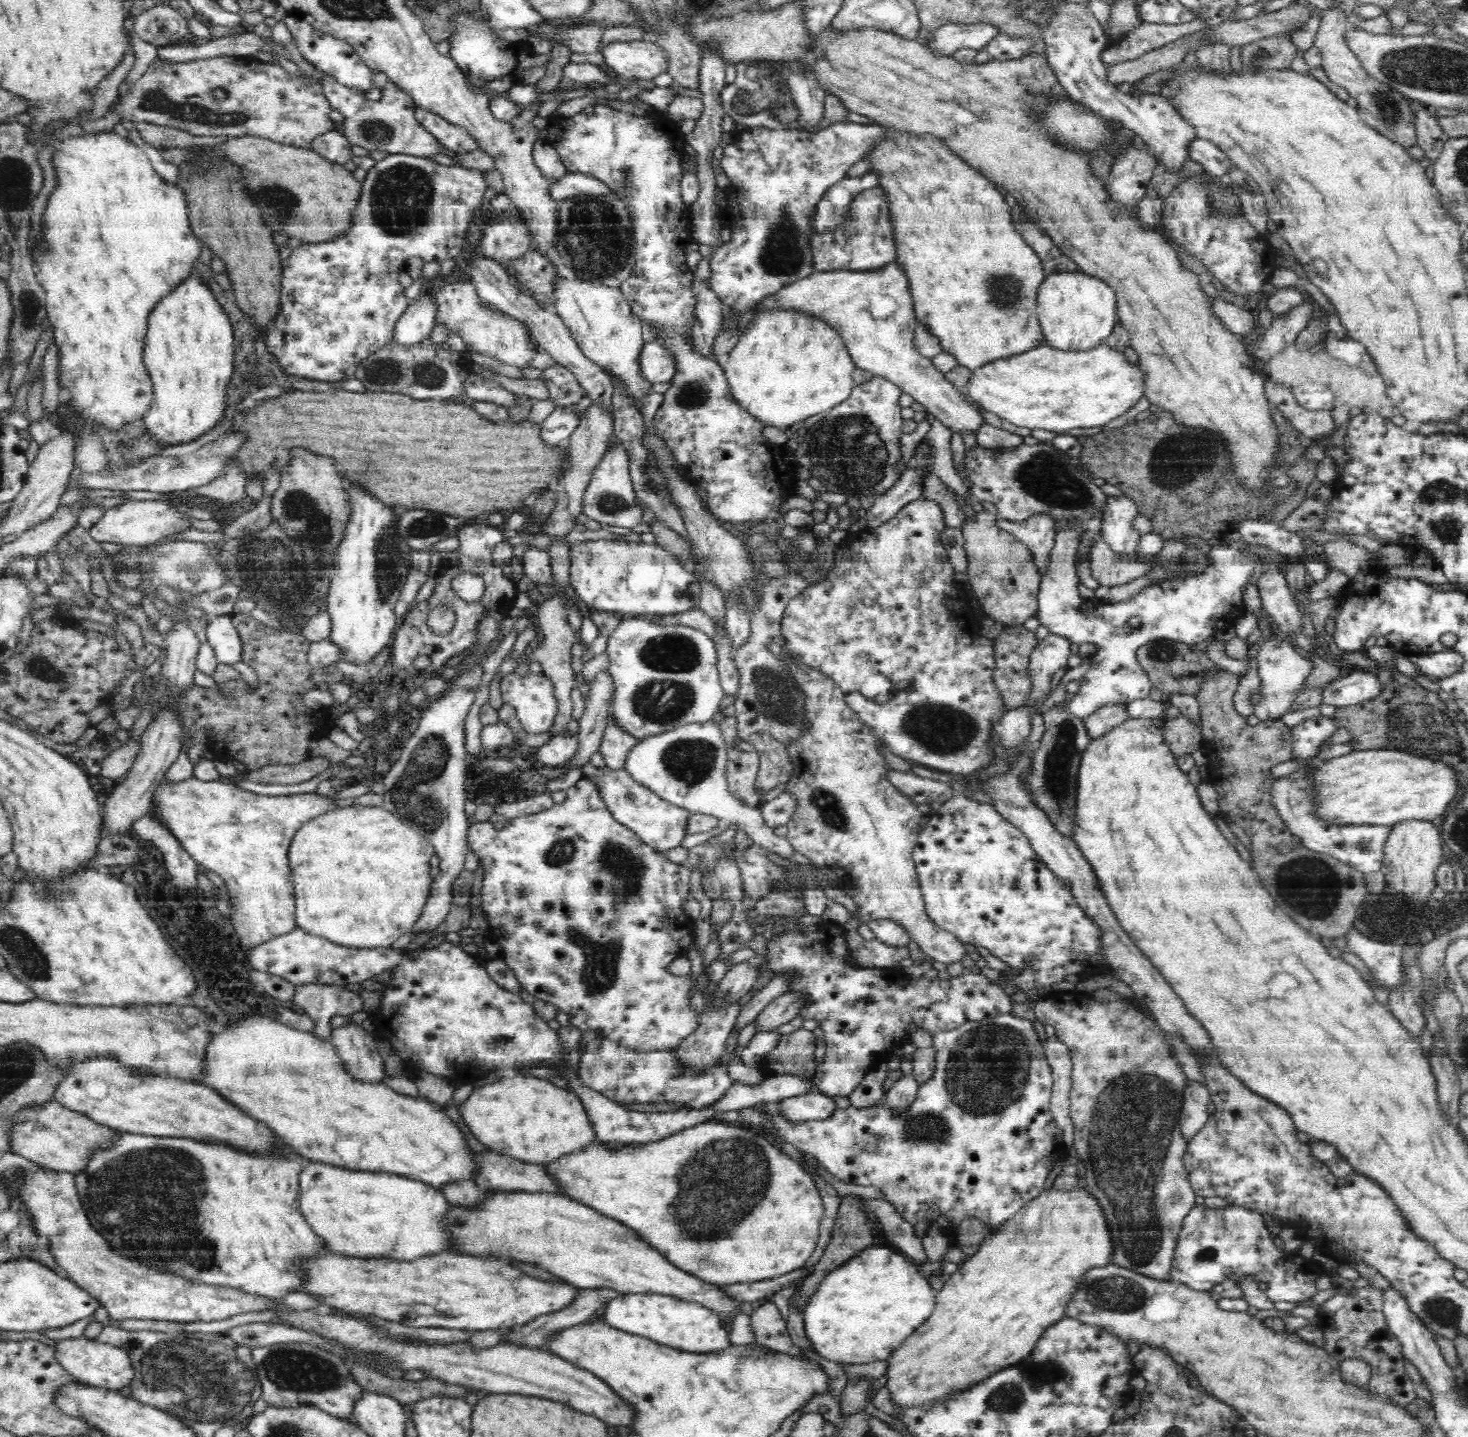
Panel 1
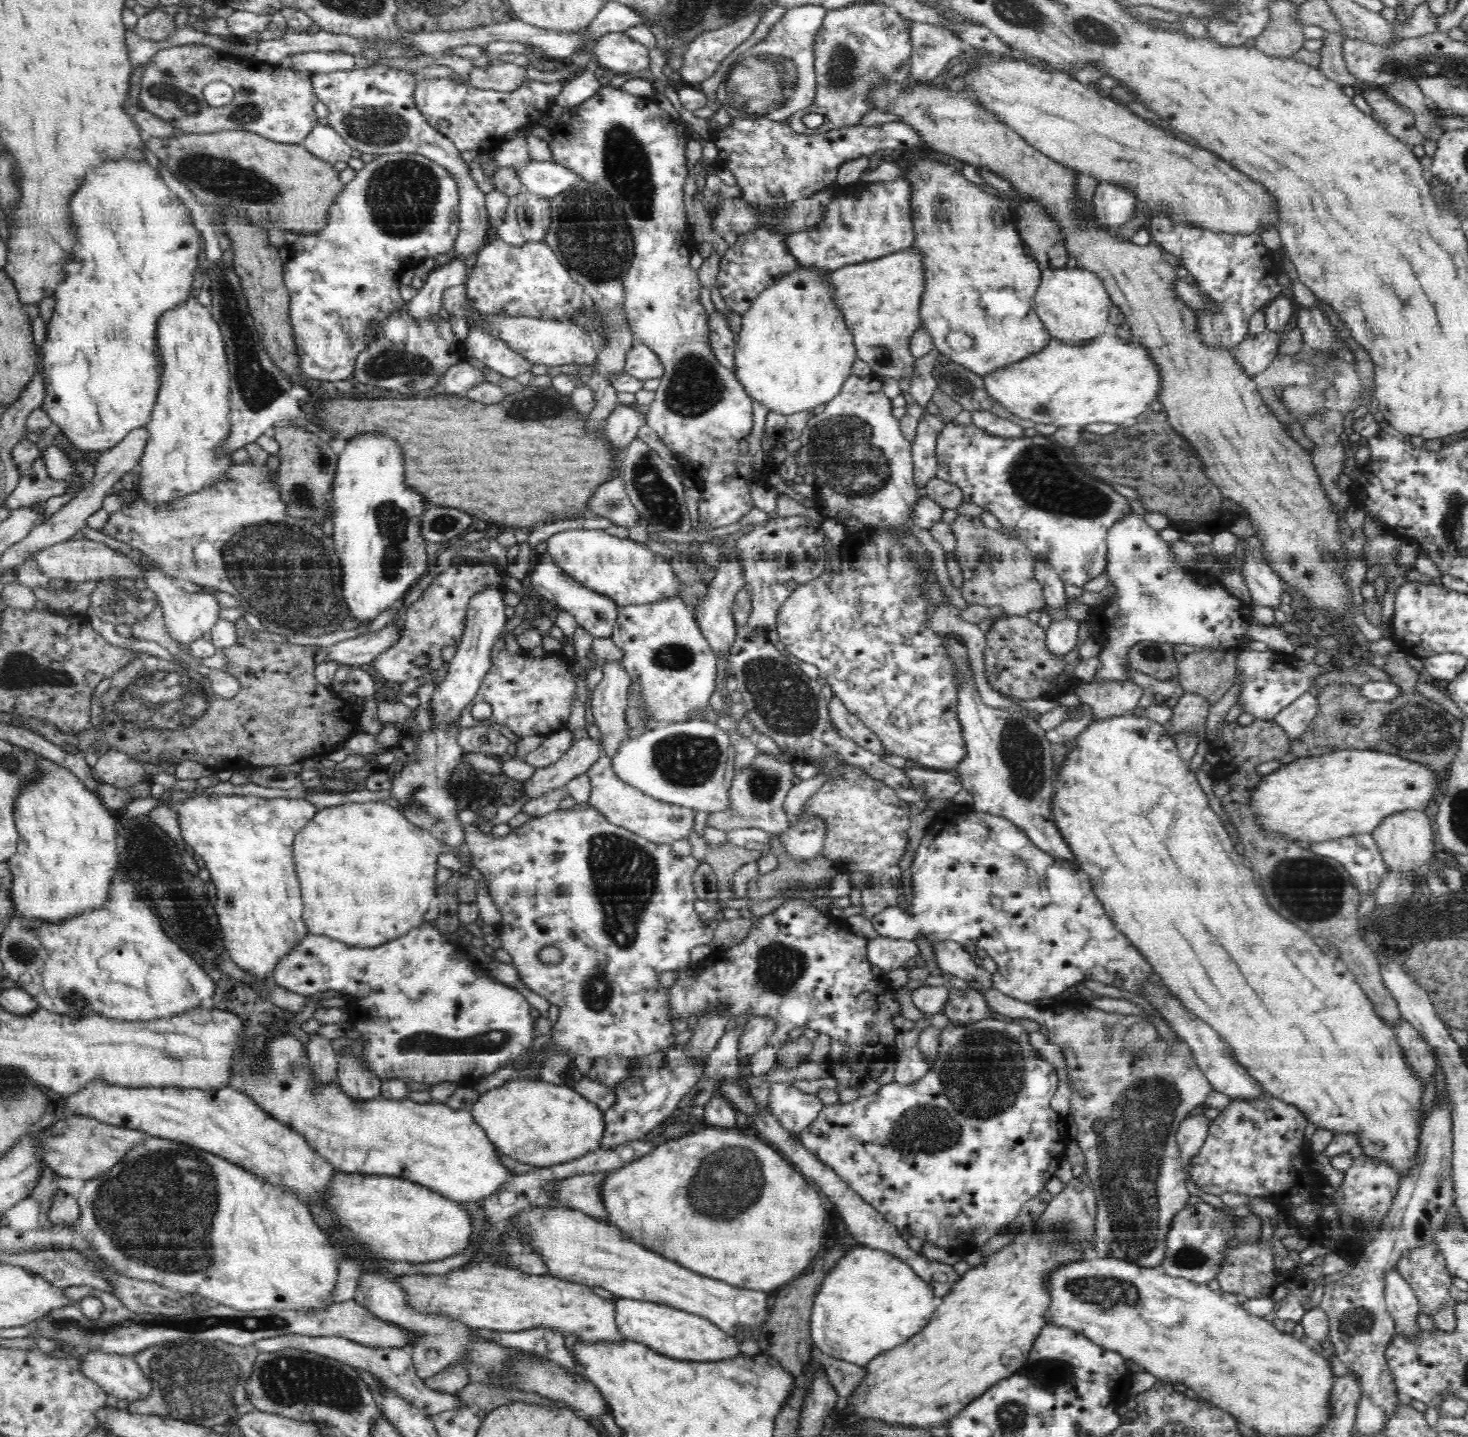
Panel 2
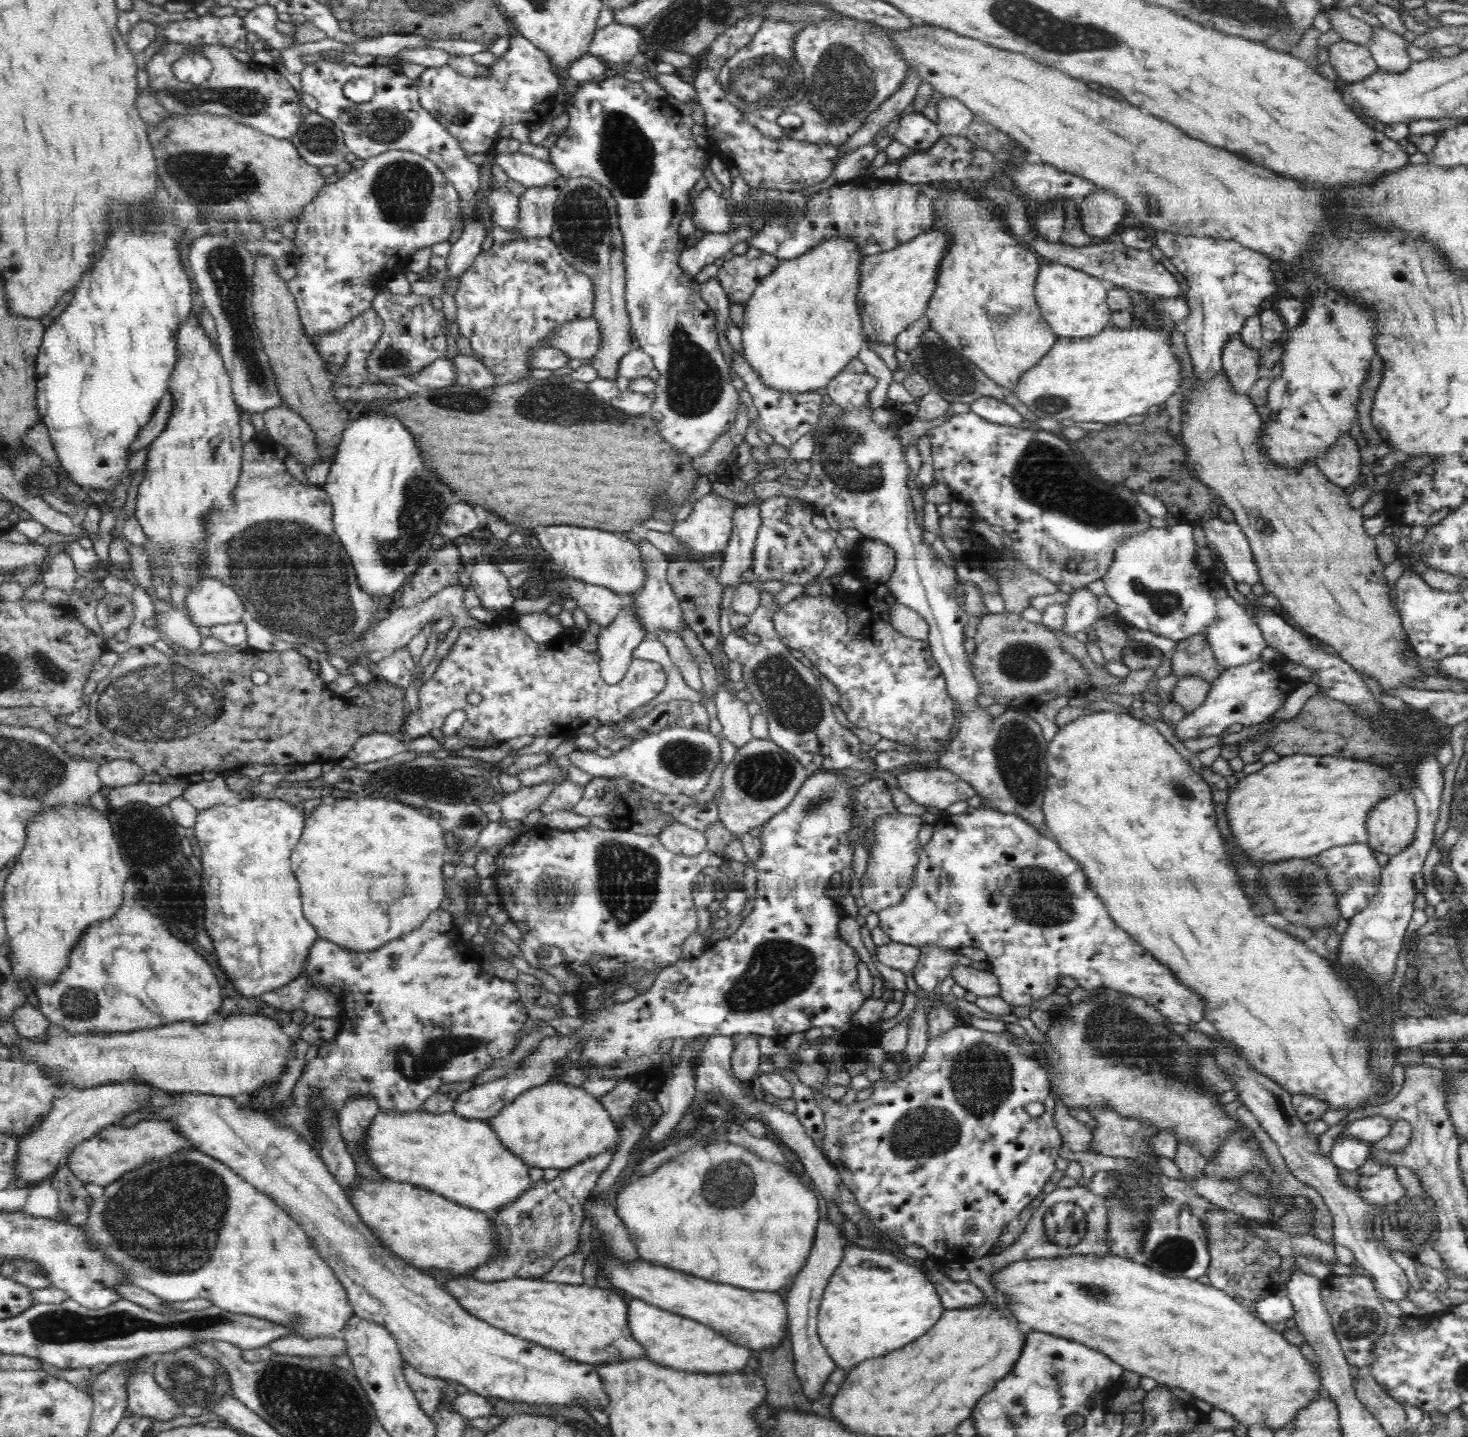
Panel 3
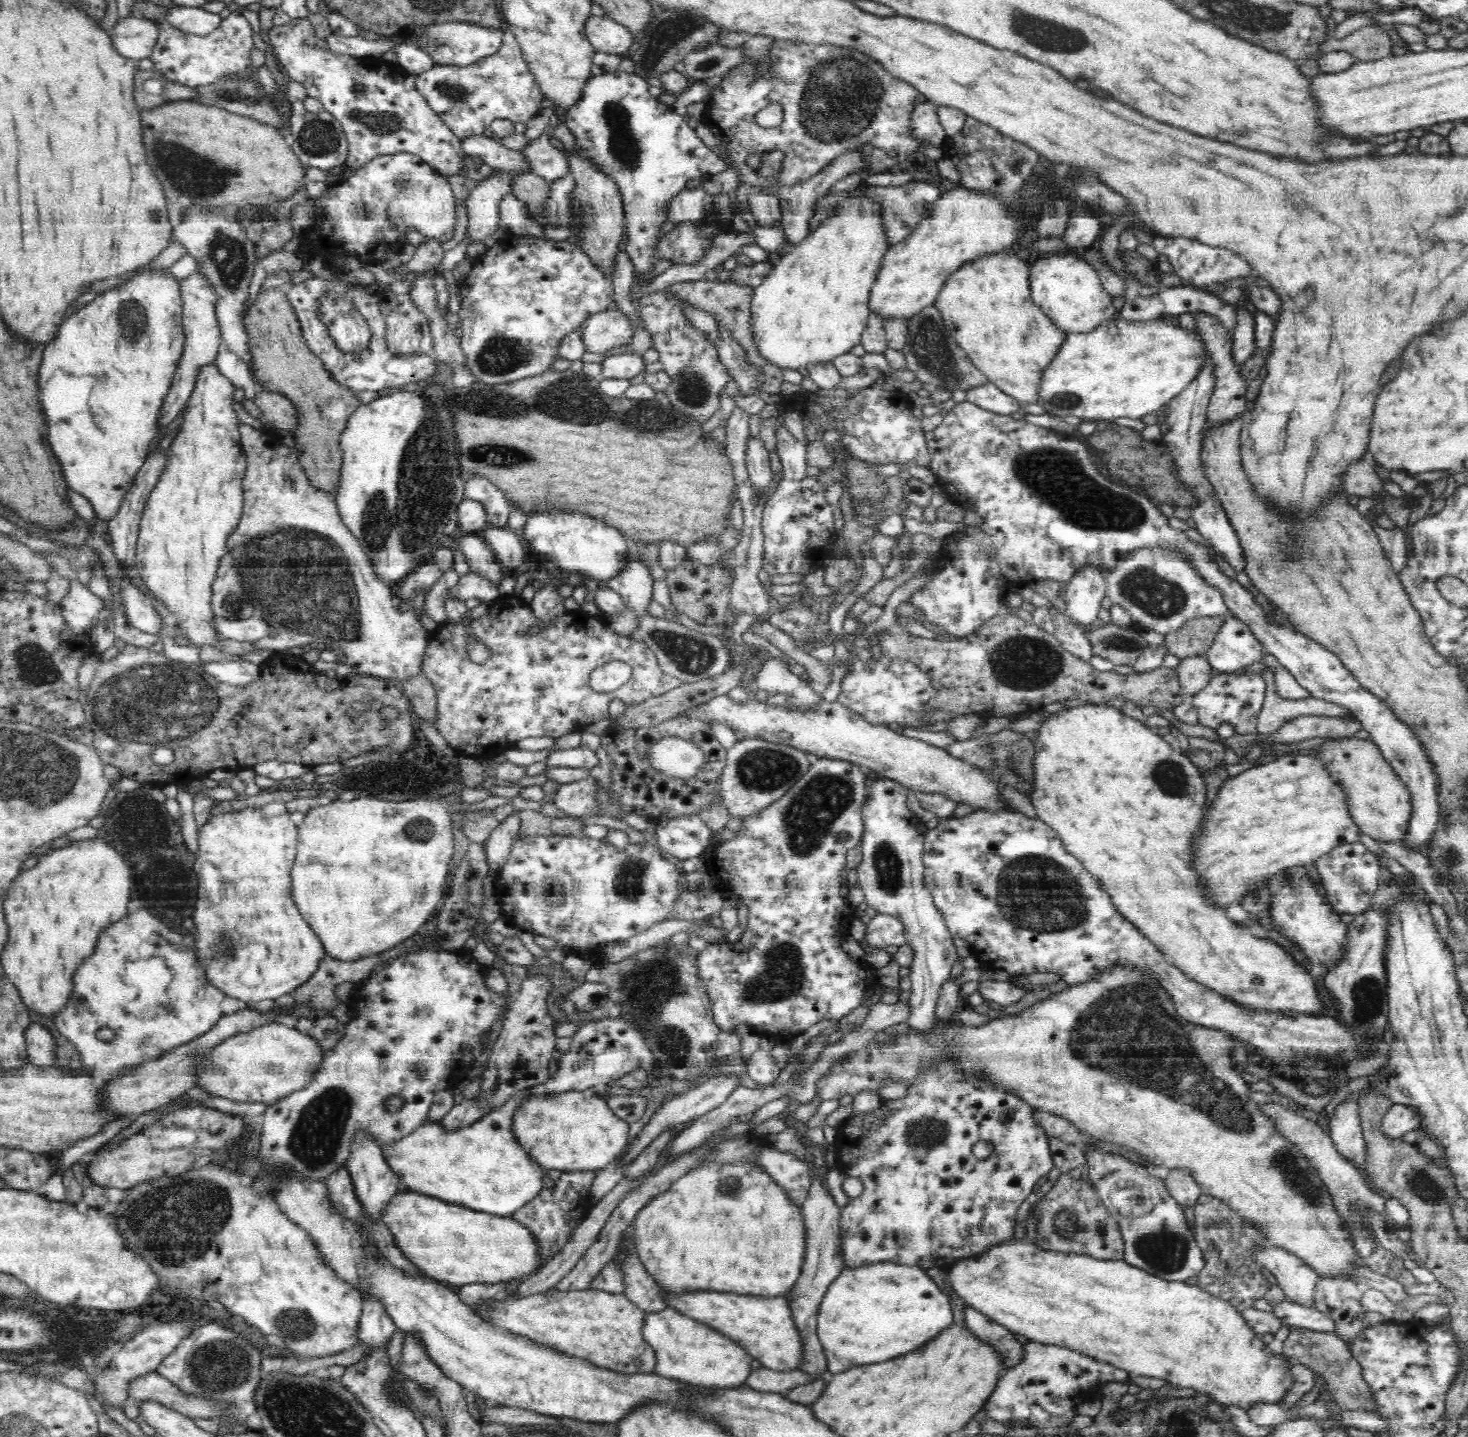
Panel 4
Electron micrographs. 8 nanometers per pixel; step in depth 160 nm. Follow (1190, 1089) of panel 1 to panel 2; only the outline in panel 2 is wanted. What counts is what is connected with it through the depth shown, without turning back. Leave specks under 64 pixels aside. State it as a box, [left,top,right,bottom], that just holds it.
[1175,1114,1208,1160]

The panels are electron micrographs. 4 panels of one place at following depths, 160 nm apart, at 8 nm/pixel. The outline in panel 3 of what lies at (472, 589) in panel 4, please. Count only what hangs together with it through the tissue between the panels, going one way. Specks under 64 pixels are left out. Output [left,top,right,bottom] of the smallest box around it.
[356,585,487,683]

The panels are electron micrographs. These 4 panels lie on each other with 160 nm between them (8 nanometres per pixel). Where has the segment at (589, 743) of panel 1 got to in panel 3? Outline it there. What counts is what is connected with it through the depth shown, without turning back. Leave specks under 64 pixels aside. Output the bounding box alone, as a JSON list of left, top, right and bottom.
[499,782,558,820]

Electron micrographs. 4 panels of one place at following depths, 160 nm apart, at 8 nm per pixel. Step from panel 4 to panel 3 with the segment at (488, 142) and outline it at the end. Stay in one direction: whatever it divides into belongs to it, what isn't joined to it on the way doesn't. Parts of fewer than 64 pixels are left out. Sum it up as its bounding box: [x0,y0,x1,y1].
[492,151,559,189]

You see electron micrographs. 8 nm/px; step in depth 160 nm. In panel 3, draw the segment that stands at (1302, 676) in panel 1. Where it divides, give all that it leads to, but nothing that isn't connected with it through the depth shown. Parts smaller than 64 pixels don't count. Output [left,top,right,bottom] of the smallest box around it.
[1174,657,1301,740]

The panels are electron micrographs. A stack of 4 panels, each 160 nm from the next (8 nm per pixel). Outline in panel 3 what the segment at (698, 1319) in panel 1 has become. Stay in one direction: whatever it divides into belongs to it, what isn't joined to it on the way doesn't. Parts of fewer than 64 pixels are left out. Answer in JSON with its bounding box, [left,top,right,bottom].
[628,1299,751,1374]

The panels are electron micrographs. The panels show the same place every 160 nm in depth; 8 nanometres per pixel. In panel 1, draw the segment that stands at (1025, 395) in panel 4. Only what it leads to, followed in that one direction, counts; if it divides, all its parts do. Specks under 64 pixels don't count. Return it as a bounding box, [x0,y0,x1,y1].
[868,126,1047,371]

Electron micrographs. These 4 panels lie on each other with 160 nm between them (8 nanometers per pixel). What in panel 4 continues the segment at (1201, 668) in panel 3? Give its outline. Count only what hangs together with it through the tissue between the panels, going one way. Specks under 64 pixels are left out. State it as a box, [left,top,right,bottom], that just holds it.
[1165,618,1219,660]

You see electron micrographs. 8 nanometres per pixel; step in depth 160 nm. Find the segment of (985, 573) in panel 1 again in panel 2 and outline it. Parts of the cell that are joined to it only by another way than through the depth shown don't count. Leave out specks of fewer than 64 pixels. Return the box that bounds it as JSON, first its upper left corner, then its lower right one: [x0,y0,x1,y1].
[949,516,1045,617]

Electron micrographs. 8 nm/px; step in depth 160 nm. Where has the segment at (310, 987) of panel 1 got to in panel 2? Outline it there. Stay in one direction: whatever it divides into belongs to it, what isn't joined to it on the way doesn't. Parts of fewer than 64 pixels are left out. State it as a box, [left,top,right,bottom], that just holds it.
[308,1033,338,1083]

